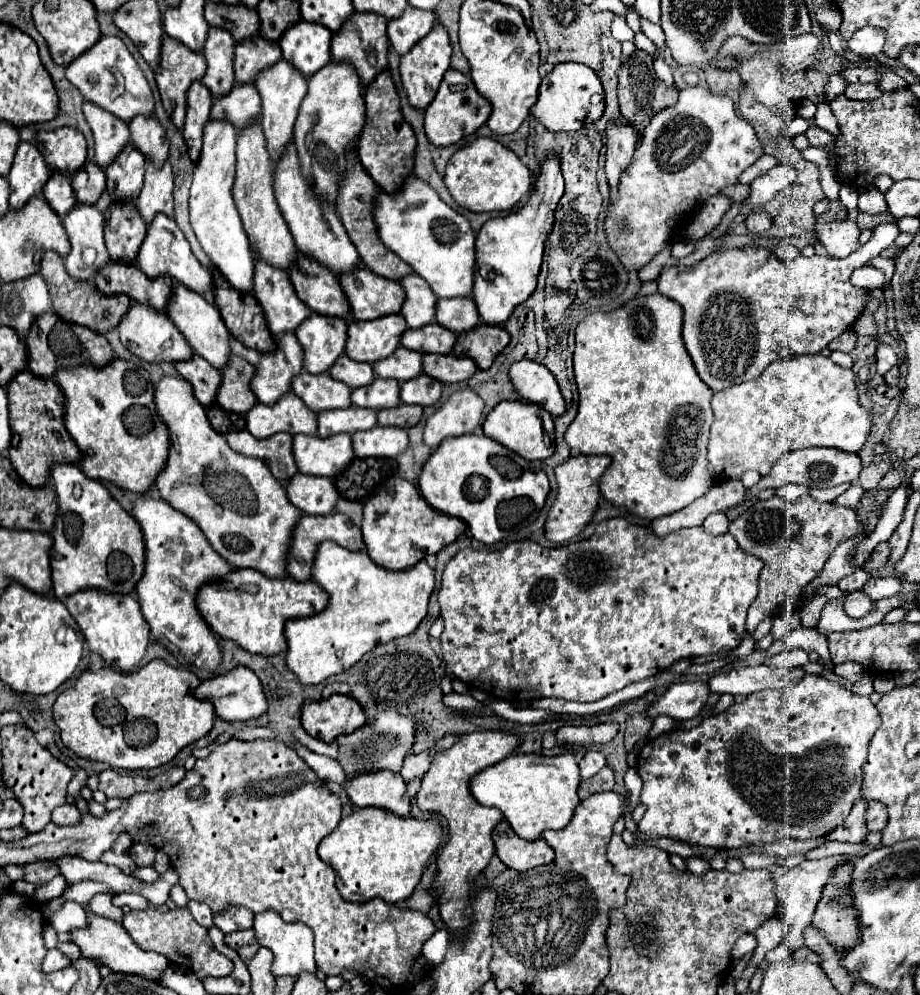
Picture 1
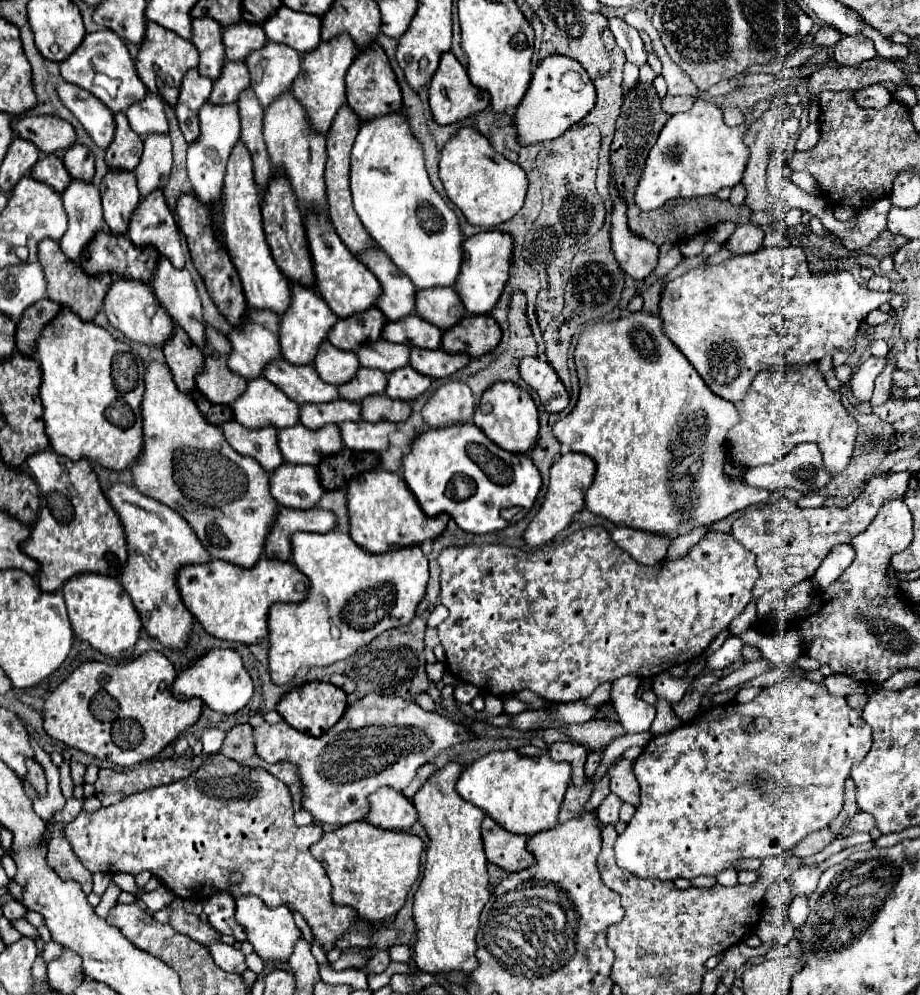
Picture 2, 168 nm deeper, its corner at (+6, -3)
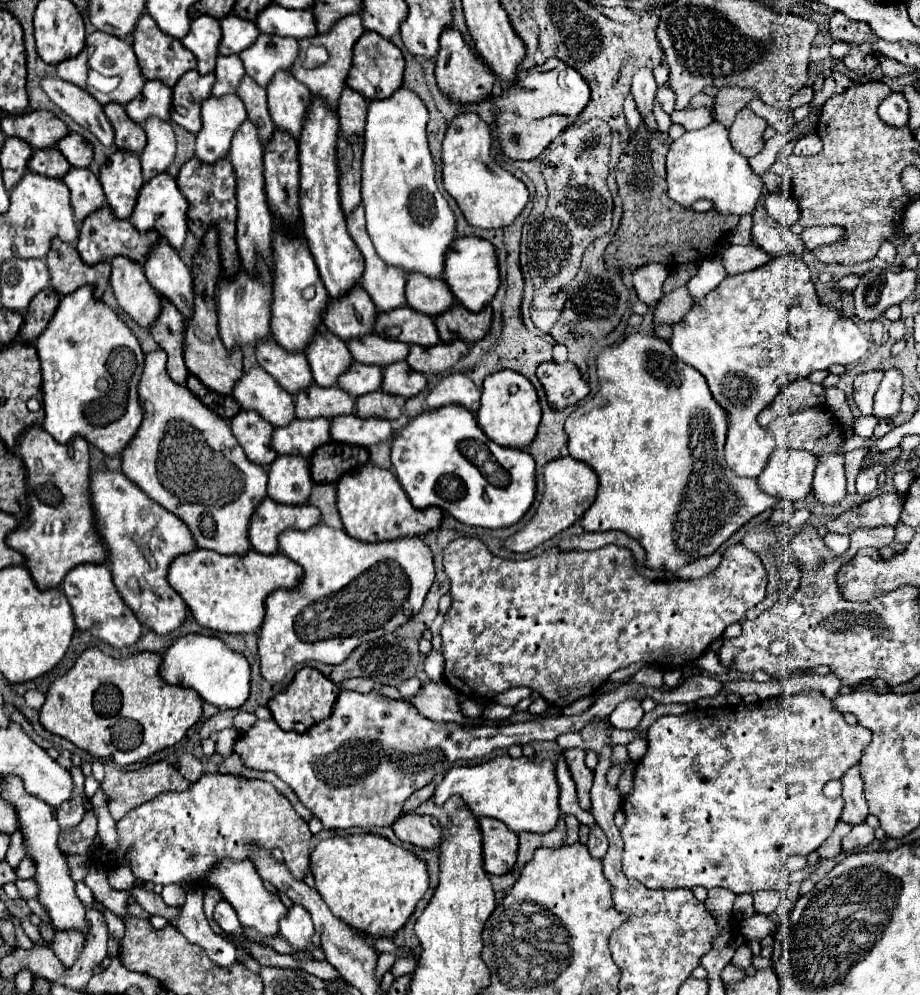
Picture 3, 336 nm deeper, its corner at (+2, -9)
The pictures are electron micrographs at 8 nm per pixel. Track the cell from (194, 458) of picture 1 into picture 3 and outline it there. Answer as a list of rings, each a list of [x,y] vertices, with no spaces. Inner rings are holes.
[[[156,350],[146,356],[138,394],[144,410],[144,420],[128,448],[122,452],[122,472],[154,502],[182,518],[190,528],[198,548],[216,550],[218,554],[226,556],[244,556],[252,548],[252,544],[248,544],[248,520],[252,520],[252,512],[260,506],[260,500],[268,496],[268,474],[262,466],[256,466],[246,458],[242,446],[230,432],[228,420],[222,420],[210,408],[206,408],[186,386],[174,384],[170,380],[166,372],[164,350]]]

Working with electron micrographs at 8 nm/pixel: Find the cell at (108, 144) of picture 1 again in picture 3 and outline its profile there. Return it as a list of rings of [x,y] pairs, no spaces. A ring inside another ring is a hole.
[[[58,76],[44,78],[40,86],[62,112],[66,112],[82,128],[90,130],[104,146],[114,144],[114,128],[104,114],[104,106],[88,92],[70,82],[60,80]]]

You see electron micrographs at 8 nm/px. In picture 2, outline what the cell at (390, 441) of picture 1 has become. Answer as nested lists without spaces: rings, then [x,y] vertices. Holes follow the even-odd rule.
[[[342,422],[340,424],[340,434],[344,446],[350,450],[368,450],[368,452],[382,452],[388,448],[388,436],[396,430],[396,424],[392,422]]]

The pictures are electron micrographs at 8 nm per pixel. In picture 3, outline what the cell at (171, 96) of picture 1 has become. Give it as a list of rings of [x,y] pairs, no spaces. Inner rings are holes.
[[[144,14],[140,18],[140,24],[136,24],[136,30],[134,30],[134,52],[136,52],[136,58],[138,58],[138,64],[140,64],[140,70],[142,70],[144,78],[146,80],[160,80],[160,82],[168,84],[168,88],[174,88],[182,74],[186,74],[188,70],[196,68],[196,58],[192,56],[192,52],[188,52],[182,46],[180,40],[160,32],[158,24],[148,14]]]

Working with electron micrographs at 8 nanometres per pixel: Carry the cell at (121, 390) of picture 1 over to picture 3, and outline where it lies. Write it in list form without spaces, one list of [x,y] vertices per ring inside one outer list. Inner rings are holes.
[[[82,286],[64,296],[44,334],[34,342],[42,364],[42,392],[44,392],[44,430],[60,444],[74,438],[84,438],[106,456],[120,456],[136,436],[142,424],[142,406],[138,404],[138,384],[144,368],[144,354],[130,328],[104,302],[92,296],[92,286]]]

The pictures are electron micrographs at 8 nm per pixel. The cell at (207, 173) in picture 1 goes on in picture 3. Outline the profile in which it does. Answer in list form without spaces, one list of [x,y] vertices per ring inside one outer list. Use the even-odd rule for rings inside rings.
[[[236,94],[202,102],[202,130],[196,134],[196,158],[216,164],[228,158],[234,132],[246,120],[246,108]]]

